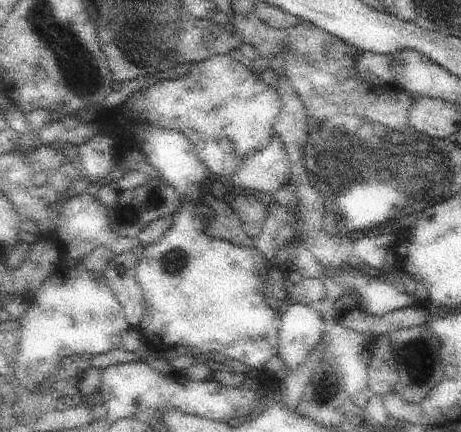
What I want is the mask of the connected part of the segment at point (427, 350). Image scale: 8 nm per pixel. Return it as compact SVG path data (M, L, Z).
M428 324L413 328L400 328L389 335L396 360L397 382L394 390L401 393L408 405L419 405L419 401L432 391L443 378L441 343Z

